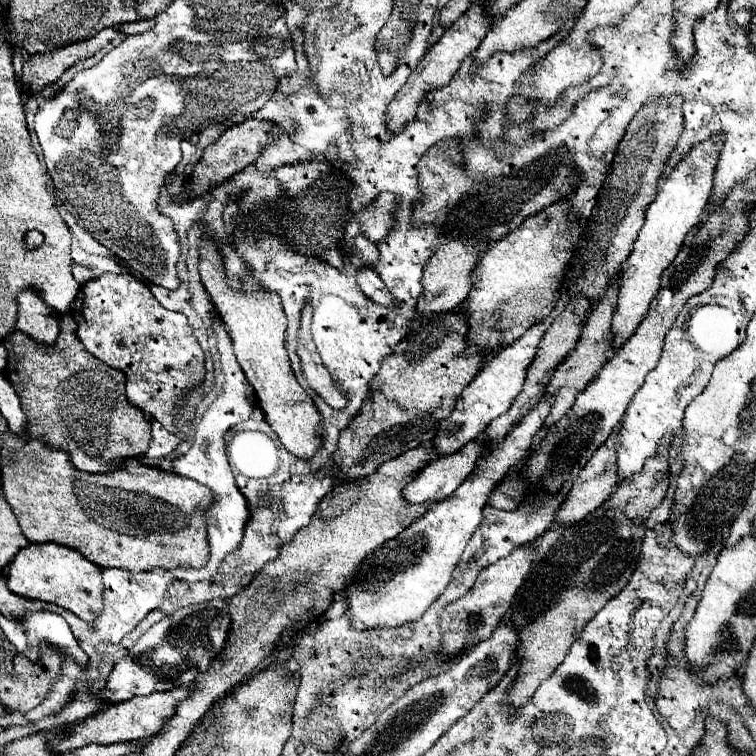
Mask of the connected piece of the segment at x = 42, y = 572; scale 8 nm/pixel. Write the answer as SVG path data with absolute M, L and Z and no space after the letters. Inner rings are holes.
M29 544L23 550L19 550L15 560L9 564L7 584L9 590L13 590L19 596L57 604L85 622L97 620L97 616L101 616L103 612L101 568L85 560L73 548L65 548L61 544Z

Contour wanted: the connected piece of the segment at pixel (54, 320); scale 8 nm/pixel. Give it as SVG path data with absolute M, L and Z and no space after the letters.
M21 290L17 294L17 308L15 332L23 332L43 346L51 346L57 340L61 314L49 308L37 292Z

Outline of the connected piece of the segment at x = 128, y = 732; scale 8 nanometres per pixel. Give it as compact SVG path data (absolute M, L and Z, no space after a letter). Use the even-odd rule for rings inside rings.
M179 686L167 692L153 692L149 696L135 696L131 700L119 702L119 704L109 704L95 716L89 716L81 724L71 726L71 736L63 740L53 740L51 748L55 752L71 752L75 748L87 746L87 744L115 744L115 742L127 742L127 740L143 740L155 736L169 718L175 716L179 700L187 698L191 694L189 686Z

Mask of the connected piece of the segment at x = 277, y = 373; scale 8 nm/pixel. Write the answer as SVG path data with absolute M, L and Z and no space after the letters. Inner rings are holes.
M205 240L201 244L201 282L205 290L209 292L235 348L235 356L239 360L239 366L243 368L249 384L255 390L259 408L265 414L267 424L273 428L281 444L297 458L309 460L321 450L321 414L315 408L311 396L301 388L297 382L291 360L285 350L285 330L287 320L285 312L281 308L281 300L277 294L267 290L247 290L247 292L233 292L229 286L225 286L225 272L223 272L223 258L219 254L219 248Z

